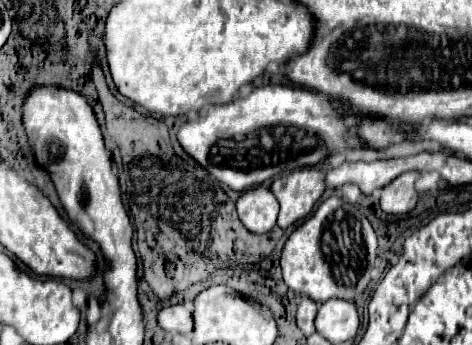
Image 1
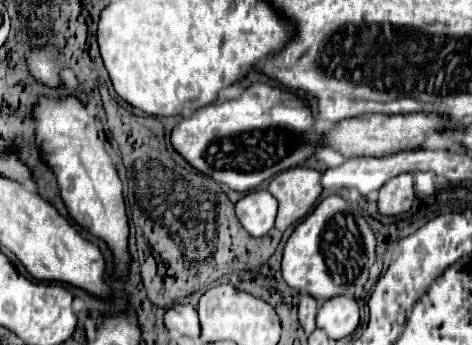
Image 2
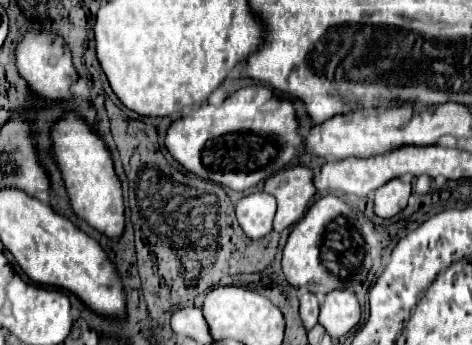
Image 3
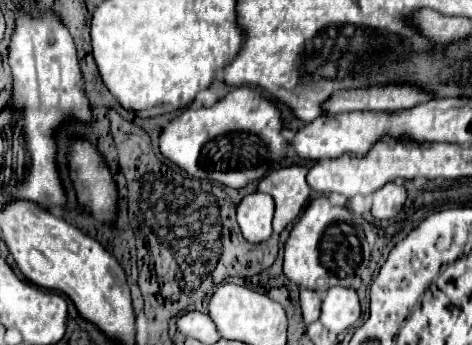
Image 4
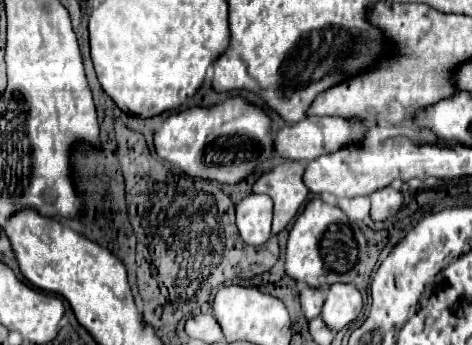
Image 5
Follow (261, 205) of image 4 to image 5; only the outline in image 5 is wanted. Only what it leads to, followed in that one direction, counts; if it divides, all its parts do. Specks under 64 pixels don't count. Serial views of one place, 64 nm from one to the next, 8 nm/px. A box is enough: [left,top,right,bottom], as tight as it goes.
[236,194,272,246]

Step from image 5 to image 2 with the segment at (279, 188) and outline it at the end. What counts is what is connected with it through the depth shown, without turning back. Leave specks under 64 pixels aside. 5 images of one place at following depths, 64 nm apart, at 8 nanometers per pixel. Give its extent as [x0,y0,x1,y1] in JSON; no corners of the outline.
[268,166,322,232]

